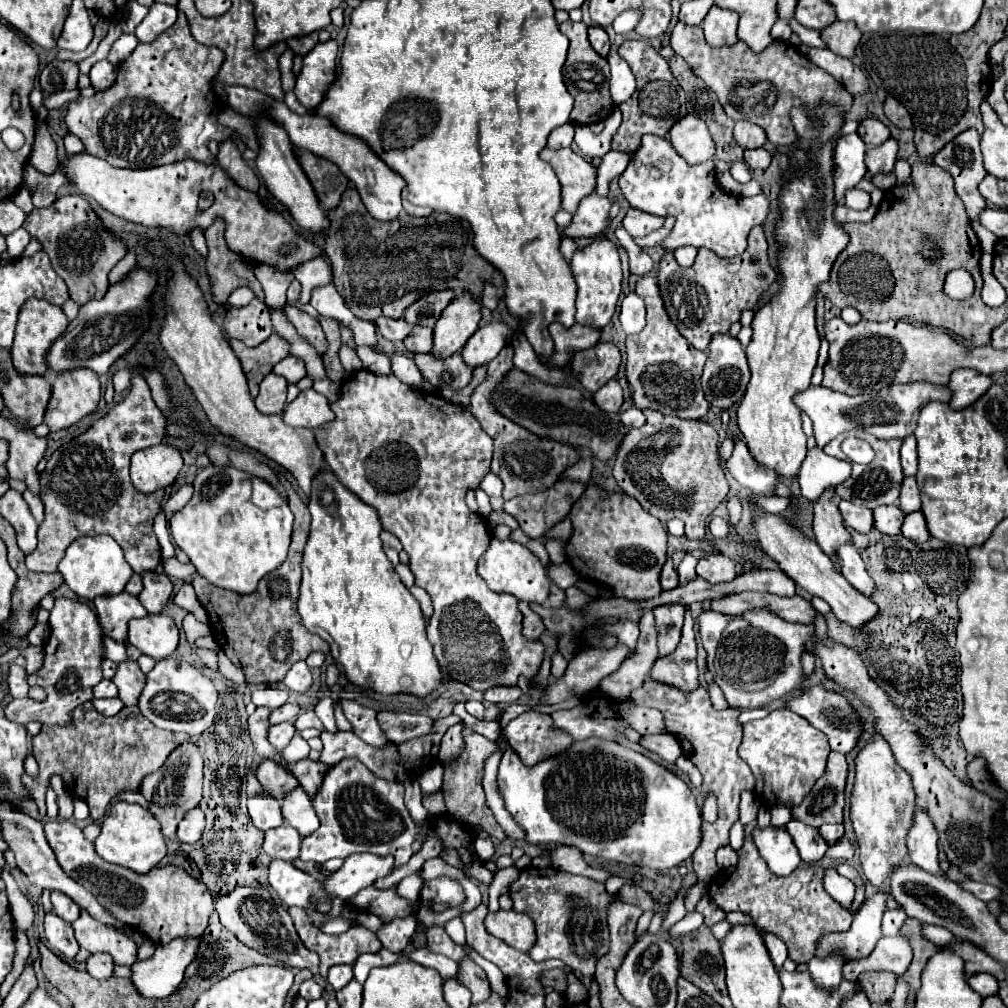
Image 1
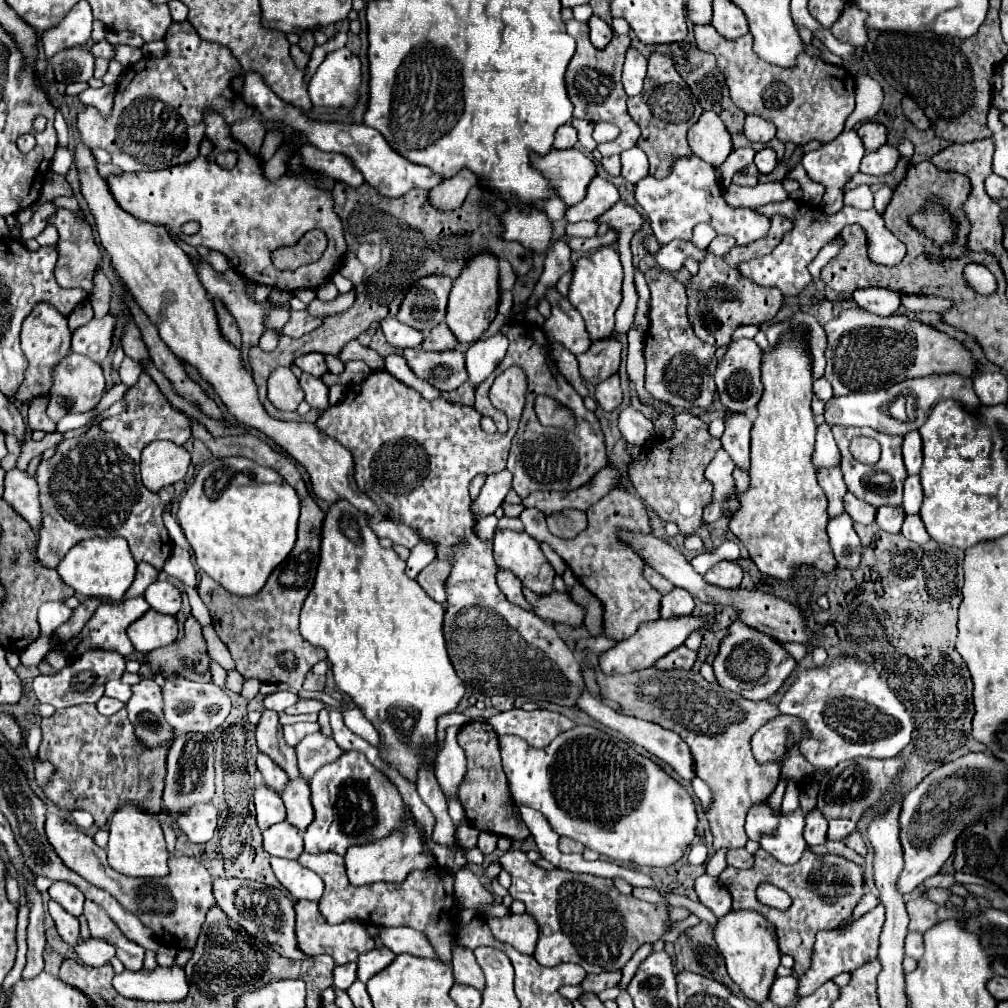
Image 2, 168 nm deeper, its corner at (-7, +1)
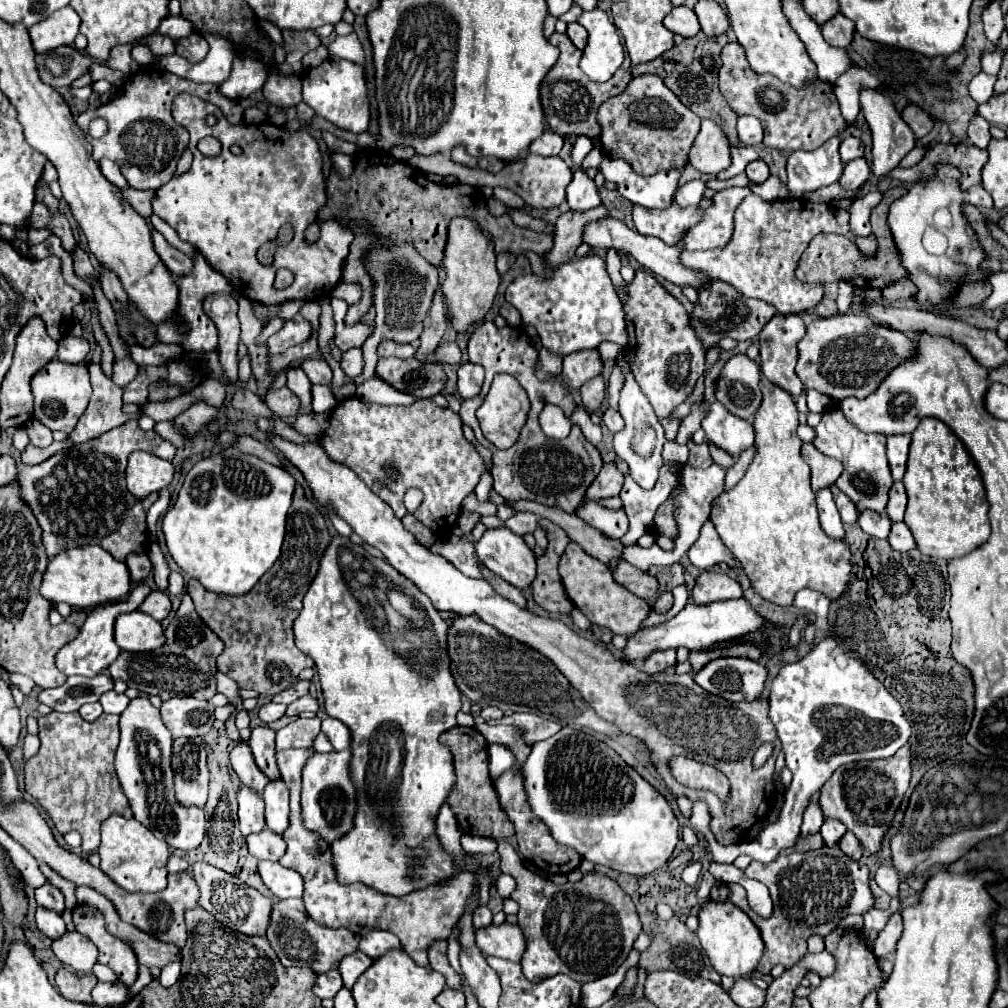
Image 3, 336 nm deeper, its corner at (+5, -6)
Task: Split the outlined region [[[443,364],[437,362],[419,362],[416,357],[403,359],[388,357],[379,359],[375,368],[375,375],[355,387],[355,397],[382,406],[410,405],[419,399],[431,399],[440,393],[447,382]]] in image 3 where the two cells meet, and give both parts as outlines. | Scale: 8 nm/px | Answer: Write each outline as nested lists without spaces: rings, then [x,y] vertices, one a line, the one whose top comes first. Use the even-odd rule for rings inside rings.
[[[416,357],[379,359],[375,376],[404,394],[419,399],[431,399],[440,393],[447,382],[443,364],[419,362]]]
[[[375,375],[364,381],[361,386],[355,387],[355,397],[361,397],[365,401],[382,406],[410,405],[417,401],[414,396],[398,392]]]

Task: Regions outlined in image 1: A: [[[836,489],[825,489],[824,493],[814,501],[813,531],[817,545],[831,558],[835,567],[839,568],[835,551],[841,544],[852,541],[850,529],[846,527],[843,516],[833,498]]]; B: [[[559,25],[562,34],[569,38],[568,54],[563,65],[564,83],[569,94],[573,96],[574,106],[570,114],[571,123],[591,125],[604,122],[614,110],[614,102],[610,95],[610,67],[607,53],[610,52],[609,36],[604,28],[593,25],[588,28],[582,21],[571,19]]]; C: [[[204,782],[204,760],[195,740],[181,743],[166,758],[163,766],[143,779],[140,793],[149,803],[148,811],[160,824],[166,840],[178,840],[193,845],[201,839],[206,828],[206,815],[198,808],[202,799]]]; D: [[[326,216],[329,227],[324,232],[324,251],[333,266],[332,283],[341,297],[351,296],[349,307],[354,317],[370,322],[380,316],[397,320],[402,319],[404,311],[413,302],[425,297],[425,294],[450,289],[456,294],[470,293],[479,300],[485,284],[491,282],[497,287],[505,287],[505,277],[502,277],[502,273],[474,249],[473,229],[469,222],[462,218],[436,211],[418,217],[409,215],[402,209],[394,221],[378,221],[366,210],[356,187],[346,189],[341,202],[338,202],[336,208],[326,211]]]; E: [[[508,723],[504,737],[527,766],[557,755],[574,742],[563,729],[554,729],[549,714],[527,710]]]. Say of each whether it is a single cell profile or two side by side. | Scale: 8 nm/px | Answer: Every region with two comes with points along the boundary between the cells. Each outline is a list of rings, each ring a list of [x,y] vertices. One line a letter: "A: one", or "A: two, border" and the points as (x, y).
A: one
B: two, border (588, 28), (587, 39), (591, 47), (598, 54), (606, 57)
C: two, border (197, 807), (190, 808), (177, 824), (175, 830), (176, 839)
D: one
E: one

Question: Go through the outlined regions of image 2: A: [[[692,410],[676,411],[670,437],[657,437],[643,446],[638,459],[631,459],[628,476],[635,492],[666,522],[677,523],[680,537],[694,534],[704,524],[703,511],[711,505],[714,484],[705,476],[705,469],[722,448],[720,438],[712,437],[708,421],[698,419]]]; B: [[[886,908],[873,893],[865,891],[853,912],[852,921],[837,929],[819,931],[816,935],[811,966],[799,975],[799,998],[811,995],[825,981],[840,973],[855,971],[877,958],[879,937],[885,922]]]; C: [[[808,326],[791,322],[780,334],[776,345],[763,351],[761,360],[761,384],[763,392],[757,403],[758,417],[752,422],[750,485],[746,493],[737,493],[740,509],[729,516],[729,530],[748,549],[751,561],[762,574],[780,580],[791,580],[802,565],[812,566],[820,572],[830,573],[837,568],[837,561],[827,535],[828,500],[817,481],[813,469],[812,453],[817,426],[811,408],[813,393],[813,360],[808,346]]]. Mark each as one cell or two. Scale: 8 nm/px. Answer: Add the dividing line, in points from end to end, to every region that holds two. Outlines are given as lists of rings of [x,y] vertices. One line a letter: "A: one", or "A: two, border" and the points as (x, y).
A: one
B: two, border (878, 901), (871, 909), (852, 921)
C: one

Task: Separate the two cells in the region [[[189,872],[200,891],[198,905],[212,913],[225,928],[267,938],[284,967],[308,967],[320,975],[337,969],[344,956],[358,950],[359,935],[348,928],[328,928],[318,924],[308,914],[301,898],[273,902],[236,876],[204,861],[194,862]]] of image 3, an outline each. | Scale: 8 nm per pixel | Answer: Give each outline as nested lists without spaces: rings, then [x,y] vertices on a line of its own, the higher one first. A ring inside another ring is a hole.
[[[194,862],[190,866],[189,872],[200,891],[198,905],[201,908],[212,913],[212,916],[215,916],[216,920],[220,921],[220,924],[225,928],[243,932],[246,935],[265,937],[273,904],[270,898],[264,896],[249,884],[241,882],[236,876],[217,868],[212,863]]]
[[[301,898],[277,899],[272,904],[269,925],[265,932],[270,947],[284,967],[308,967],[320,975],[337,969],[340,960],[358,950],[360,936],[348,928],[328,928],[310,917]]]

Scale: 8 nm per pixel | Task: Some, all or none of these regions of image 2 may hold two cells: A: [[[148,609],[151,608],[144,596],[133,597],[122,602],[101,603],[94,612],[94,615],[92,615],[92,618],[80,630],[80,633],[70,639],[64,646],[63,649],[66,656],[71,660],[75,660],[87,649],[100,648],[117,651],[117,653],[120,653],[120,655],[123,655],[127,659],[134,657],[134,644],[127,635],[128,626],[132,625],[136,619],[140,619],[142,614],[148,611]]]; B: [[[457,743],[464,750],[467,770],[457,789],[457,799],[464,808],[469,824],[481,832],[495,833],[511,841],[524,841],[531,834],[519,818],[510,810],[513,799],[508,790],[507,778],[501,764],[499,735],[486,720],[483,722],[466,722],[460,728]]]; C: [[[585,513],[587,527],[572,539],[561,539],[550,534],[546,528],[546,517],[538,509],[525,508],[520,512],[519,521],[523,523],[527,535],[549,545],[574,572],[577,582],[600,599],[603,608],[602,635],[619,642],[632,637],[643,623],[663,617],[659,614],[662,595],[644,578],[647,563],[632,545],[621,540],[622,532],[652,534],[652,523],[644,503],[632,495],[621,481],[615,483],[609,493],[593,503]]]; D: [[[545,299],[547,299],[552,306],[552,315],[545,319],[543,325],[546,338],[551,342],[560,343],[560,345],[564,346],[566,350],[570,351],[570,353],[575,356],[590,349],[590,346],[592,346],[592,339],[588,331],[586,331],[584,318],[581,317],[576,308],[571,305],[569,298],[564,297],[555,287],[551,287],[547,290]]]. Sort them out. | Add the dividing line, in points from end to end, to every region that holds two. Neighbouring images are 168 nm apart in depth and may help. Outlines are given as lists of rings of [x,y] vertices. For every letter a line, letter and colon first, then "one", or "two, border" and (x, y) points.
A: one
B: one
C: one
D: one

